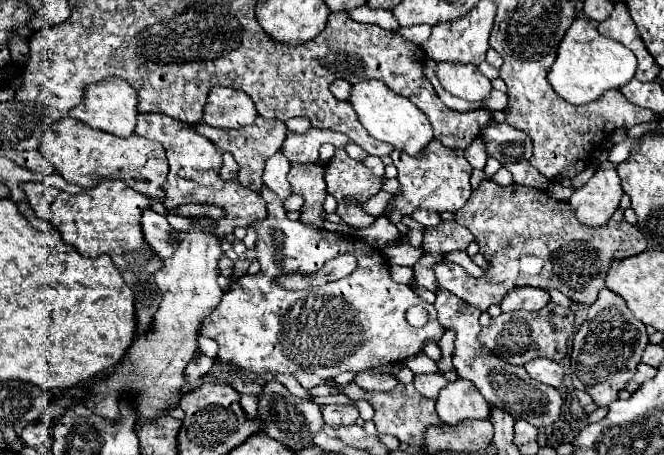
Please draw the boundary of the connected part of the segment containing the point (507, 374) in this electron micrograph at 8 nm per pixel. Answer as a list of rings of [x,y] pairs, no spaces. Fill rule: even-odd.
[[[439,287],[437,289],[437,301],[435,301],[435,309],[437,309],[437,319],[445,329],[451,329],[455,333],[455,351],[453,351],[453,365],[455,371],[461,379],[471,381],[479,393],[491,403],[497,405],[501,409],[507,409],[513,417],[521,417],[525,421],[529,421],[535,427],[545,427],[553,421],[557,421],[559,417],[559,409],[561,409],[561,395],[557,389],[545,385],[545,383],[537,383],[535,379],[529,379],[527,371],[523,367],[505,363],[503,359],[499,359],[497,355],[493,355],[487,347],[483,347],[477,341],[479,335],[479,315],[483,313],[481,309],[465,303],[463,299],[457,299],[457,295],[449,293],[447,289]]]

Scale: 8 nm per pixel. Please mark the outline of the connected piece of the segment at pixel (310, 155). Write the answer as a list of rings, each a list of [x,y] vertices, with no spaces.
[[[311,127],[307,133],[287,133],[287,139],[283,141],[281,153],[291,163],[317,163],[317,151],[323,143],[331,143],[335,147],[345,147],[349,141],[345,135],[329,129],[317,129]]]

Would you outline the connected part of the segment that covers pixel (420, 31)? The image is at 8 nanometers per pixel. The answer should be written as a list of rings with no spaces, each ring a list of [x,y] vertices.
[[[413,25],[413,27],[401,27],[399,33],[407,39],[407,41],[413,41],[417,45],[423,45],[429,35],[431,35],[431,27],[425,27],[425,25]]]

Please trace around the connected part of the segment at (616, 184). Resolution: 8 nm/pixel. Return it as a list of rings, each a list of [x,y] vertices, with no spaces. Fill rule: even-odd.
[[[613,167],[597,169],[597,173],[581,189],[575,189],[569,205],[573,207],[577,219],[589,227],[605,225],[607,219],[619,207],[623,197],[623,187],[619,175]]]

